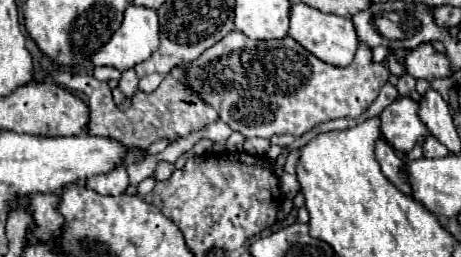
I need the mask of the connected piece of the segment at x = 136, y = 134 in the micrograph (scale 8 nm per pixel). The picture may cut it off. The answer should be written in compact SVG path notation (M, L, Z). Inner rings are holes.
M186 65L174 67L154 93L146 95L146 93L138 91L132 97L132 105L126 113L118 111L118 107L114 105L112 91L106 81L98 81L90 75L76 75L64 67L56 69L52 73L52 77L58 85L64 85L66 89L80 91L80 93L88 95L88 99L90 99L90 121L86 125L88 135L108 137L108 139L124 143L126 147L146 149L154 141L160 141L160 139L176 141L180 137L186 137L190 131L198 131L198 129L206 127L208 123L214 123L219 119L212 107L206 107L206 103L202 103L202 99L198 99L198 95L194 95L192 91L186 89L186 85L182 81L184 69L186 69Z

